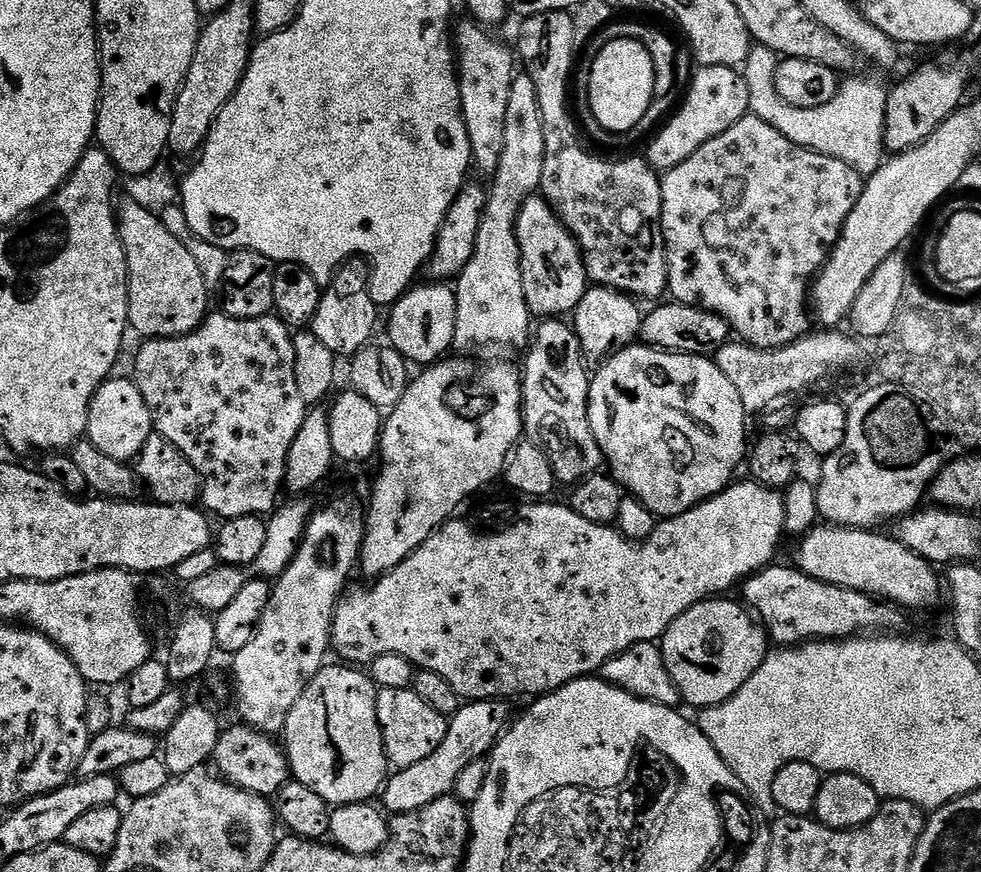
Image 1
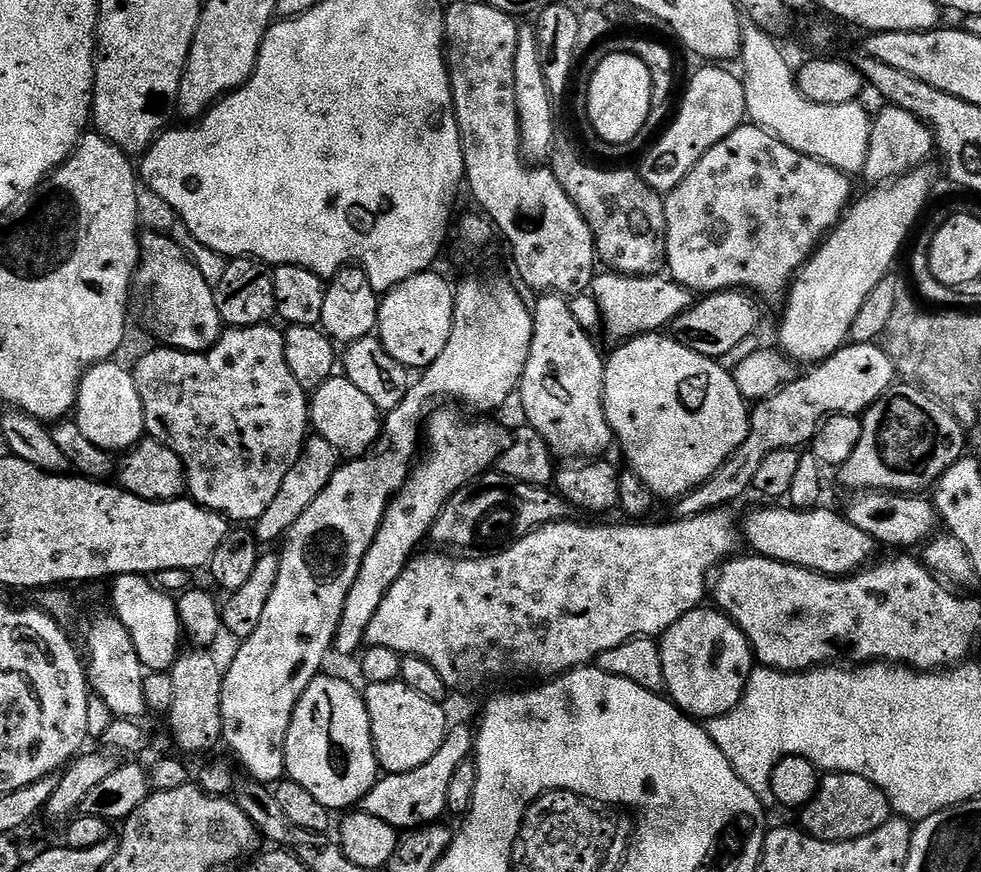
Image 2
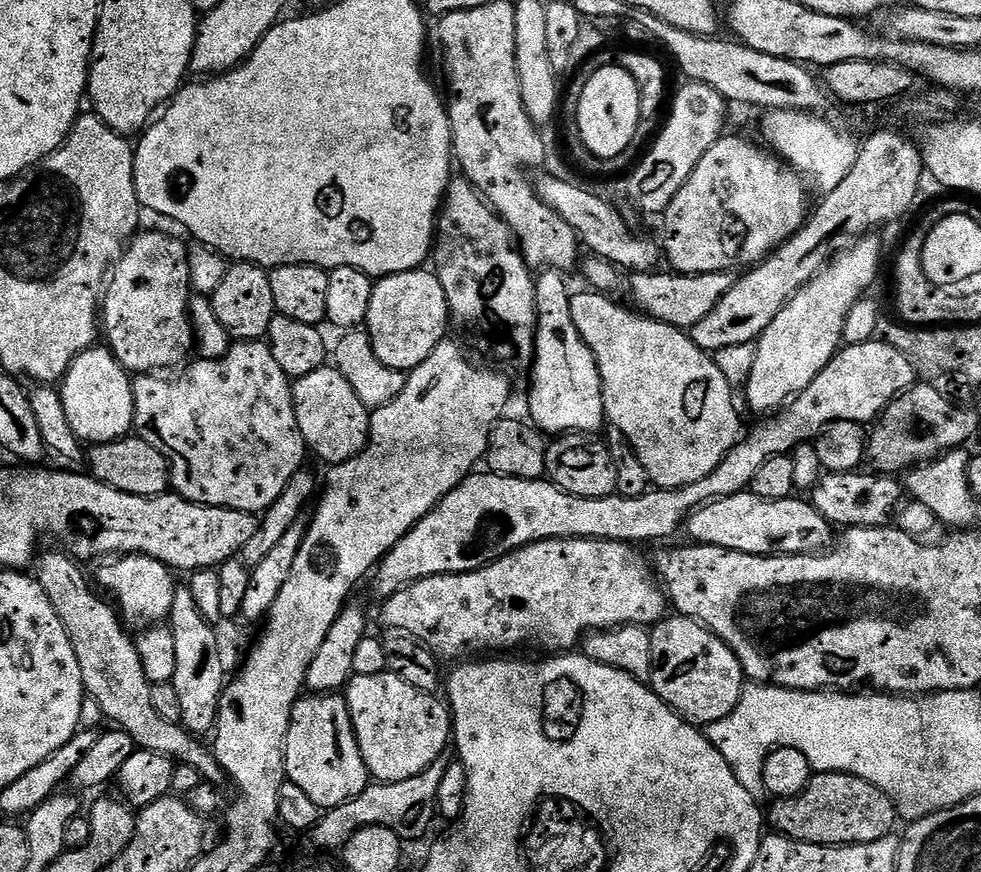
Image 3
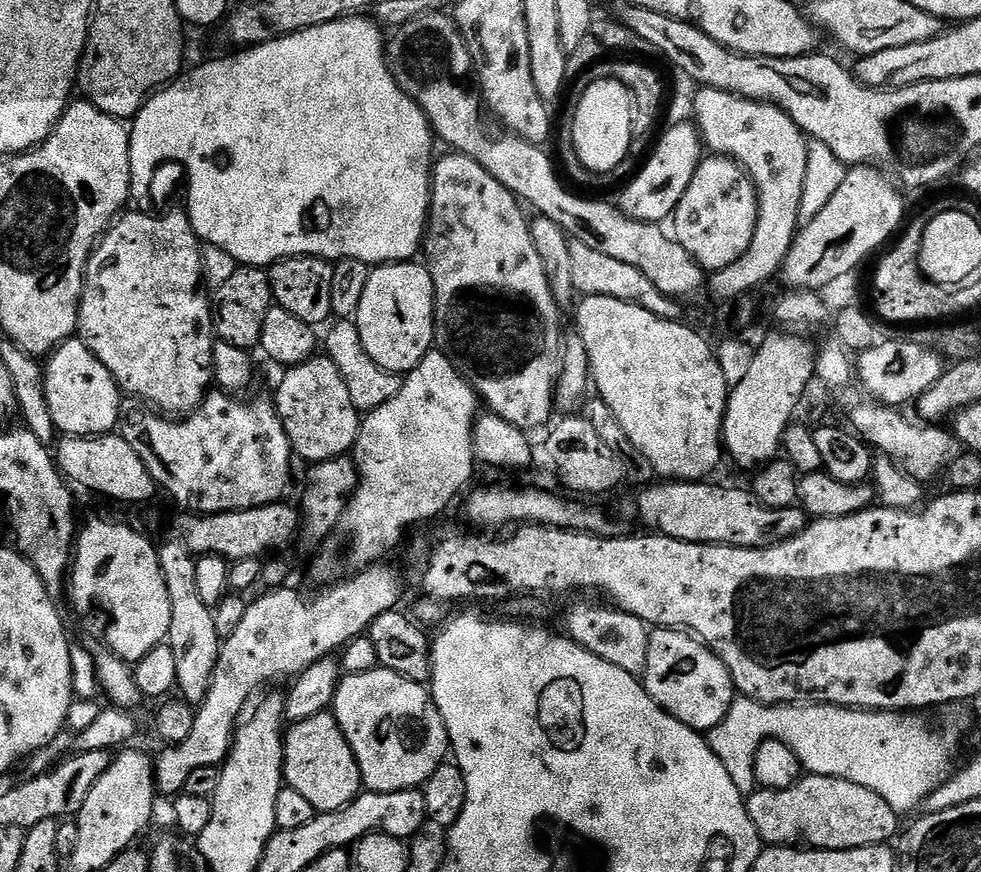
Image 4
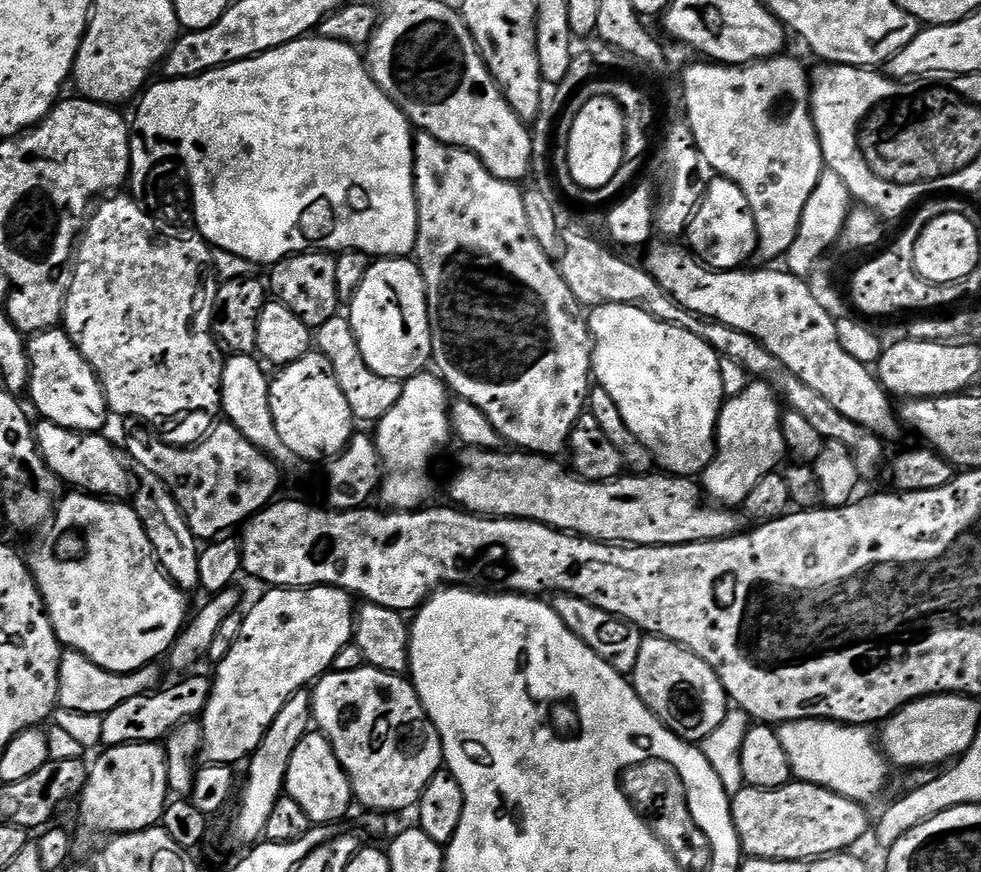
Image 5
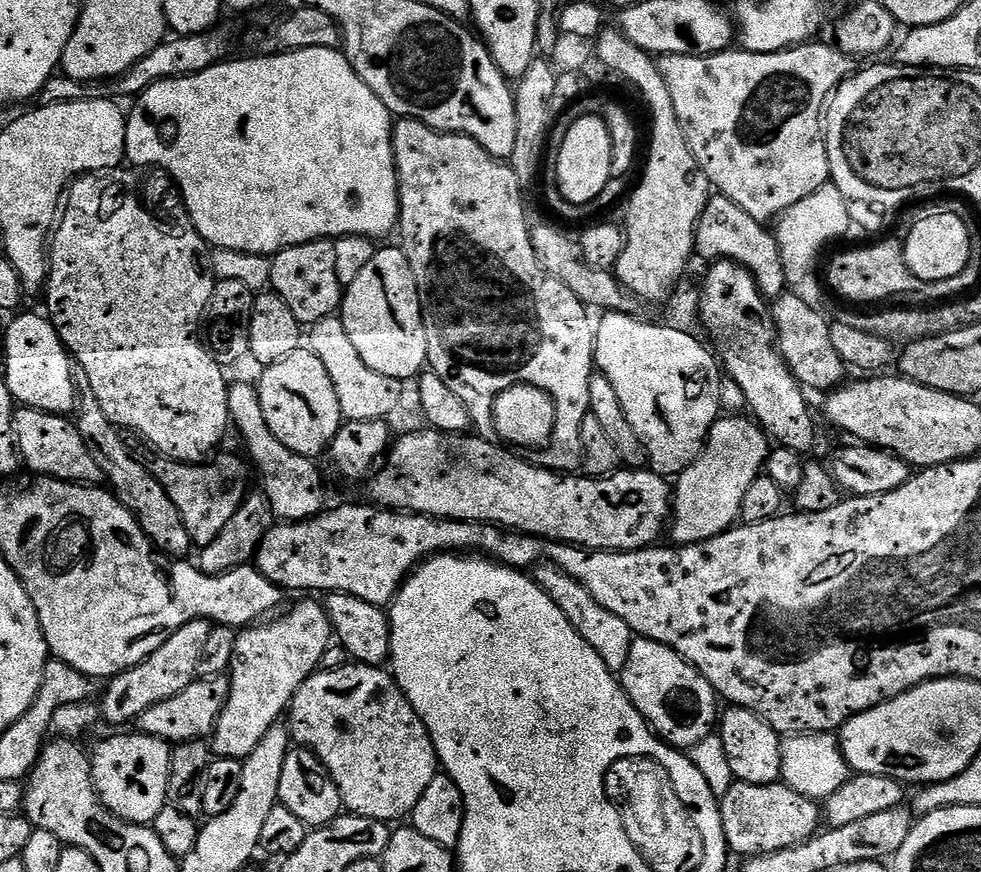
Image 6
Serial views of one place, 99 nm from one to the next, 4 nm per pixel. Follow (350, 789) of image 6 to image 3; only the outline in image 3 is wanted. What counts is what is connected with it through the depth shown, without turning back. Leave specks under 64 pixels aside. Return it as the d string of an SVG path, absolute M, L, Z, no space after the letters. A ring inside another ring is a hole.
M393 670L382 674L353 675L346 685L346 699L352 725L358 738L358 746L362 750L362 758L368 767L369 777L373 781L389 784L394 780L405 780L425 772L431 764L441 759L444 747L449 747L454 736L452 714L449 705L443 699L435 700L428 692L415 688L408 680L403 680Z

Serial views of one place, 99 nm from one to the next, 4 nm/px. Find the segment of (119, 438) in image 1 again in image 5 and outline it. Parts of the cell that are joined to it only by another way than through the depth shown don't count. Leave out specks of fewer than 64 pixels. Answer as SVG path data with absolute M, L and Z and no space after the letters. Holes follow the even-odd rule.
M59 327L47 332L37 332L27 341L28 358L32 376L28 379L27 395L32 396L31 407L41 413L43 419L75 432L96 434L110 417L110 409L104 397L104 388L95 370L77 350L68 333Z

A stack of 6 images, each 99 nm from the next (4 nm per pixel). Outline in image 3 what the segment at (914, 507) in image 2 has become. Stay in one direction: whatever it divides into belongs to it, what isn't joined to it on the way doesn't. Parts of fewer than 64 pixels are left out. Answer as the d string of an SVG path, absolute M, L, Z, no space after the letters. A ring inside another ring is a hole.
M864 471L829 472L821 475L819 482L812 487L810 503L816 507L818 514L822 514L822 518L828 520L829 524L833 526L841 524L841 529L847 530L850 528L882 528L893 523L902 504L902 499L900 500L901 481L888 474L873 474L871 471L868 471L869 473Z

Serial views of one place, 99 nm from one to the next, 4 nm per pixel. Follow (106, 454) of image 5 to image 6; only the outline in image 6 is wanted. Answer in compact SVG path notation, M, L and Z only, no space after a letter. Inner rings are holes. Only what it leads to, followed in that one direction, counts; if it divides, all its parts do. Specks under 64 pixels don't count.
M21 407L16 414L16 449L25 469L36 472L37 477L67 480L77 484L96 486L102 473L98 462L90 454L82 434L68 416L55 416L52 412L40 412L37 408Z

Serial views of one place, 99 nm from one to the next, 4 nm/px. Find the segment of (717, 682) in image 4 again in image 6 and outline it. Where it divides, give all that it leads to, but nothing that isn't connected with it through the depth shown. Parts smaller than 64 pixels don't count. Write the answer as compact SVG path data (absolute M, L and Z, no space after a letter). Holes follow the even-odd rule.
M643 638L633 639L630 646L630 658L626 658L626 666L619 672L618 679L624 693L630 698L632 705L644 716L652 731L673 748L690 750L695 744L704 744L707 736L713 735L718 724L718 697L716 691L706 682L706 678L690 662L686 662L670 646L662 646L662 642L654 642Z

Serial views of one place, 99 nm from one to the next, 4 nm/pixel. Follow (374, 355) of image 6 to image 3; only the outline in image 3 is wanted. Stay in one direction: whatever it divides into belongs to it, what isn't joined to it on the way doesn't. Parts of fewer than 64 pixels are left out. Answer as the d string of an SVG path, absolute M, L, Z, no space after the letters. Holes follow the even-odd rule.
M417 270L379 277L372 285L366 331L372 339L374 354L386 366L409 373L426 358L430 358L439 344L445 343L444 331L449 331L448 299L438 282L435 271Z

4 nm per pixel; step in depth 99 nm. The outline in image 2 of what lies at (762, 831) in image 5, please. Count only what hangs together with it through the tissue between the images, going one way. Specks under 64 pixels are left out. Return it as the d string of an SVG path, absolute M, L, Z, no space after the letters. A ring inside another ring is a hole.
M830 772L799 813L803 831L819 840L857 840L882 826L893 815L886 794L874 782L849 772Z

